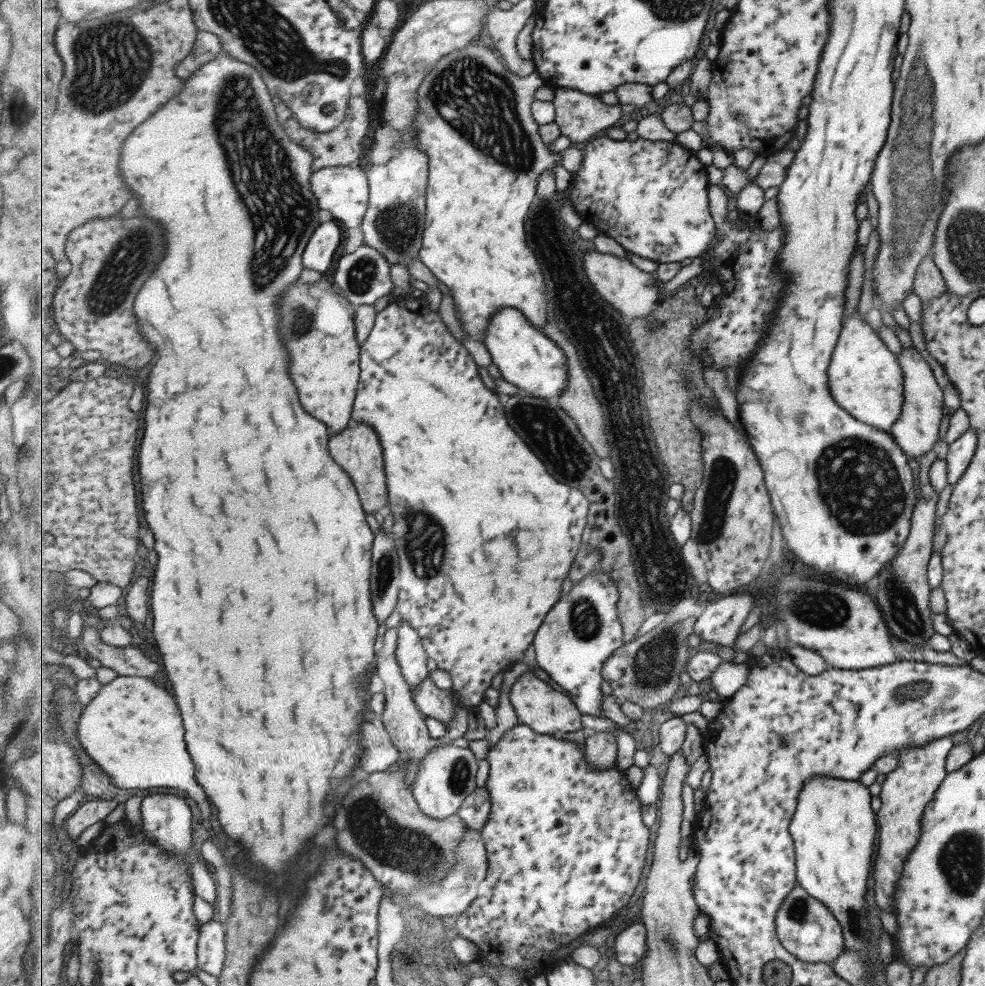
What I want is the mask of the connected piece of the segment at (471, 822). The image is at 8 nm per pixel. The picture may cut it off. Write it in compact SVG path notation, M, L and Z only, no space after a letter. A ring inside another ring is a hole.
M487 787L477 788L465 798L458 815L463 818L463 822L471 829L477 829L481 832L485 827L485 823L489 821L492 806L490 792Z

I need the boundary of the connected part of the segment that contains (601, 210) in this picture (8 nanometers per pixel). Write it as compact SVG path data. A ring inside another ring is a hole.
M600 136L587 143L583 165L570 180L570 200L585 222L591 222L600 233L614 239L624 251L659 263L680 263L703 258L716 238L716 222L710 209L708 167L693 149L675 141L614 140Z

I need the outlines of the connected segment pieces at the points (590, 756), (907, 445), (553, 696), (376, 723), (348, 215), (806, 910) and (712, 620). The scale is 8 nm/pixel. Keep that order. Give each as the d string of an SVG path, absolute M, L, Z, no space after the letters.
M592 732L586 736L585 758L597 769L611 769L617 762L617 736L611 732Z
M901 346L901 351L895 357L903 374L903 404L899 418L890 426L888 433L905 456L917 461L923 454L933 450L933 442L939 438L941 408L944 407L941 389L929 366L913 346Z
M533 671L521 674L511 686L509 699L515 707L520 723L541 734L558 736L561 733L584 730L584 716L570 695L558 692L547 682L538 678Z
M371 708L369 711L366 711L366 720L359 728L362 728L362 748L364 748L363 756L361 756L361 764L359 764L359 766L367 773L374 774L384 772L401 758L400 749L393 745L391 736L380 716L375 714Z
M327 166L311 175L311 190L319 200L321 210L328 210L333 219L340 220L345 227L357 228L365 221L370 206L370 178L360 166Z
M799 885L795 886L783 906L779 908L776 926L783 946L801 961L829 964L829 960L833 960L841 952L842 927L839 926L839 922L831 916L831 912L827 910L827 906L823 906L823 902L811 898L811 895Z
M746 592L723 596L722 599L704 605L698 612L695 634L725 647L733 646L754 606L755 598Z

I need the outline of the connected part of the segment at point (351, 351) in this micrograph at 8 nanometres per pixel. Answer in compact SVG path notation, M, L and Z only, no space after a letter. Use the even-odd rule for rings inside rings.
M329 277L315 283L297 282L287 292L283 292L283 298L279 300L279 334L291 354L291 378L295 378L295 386L299 386L299 398L303 406L307 406L307 412L326 422L331 436L345 430L354 416L362 374L361 343L358 341L355 316L353 304L341 294Z

